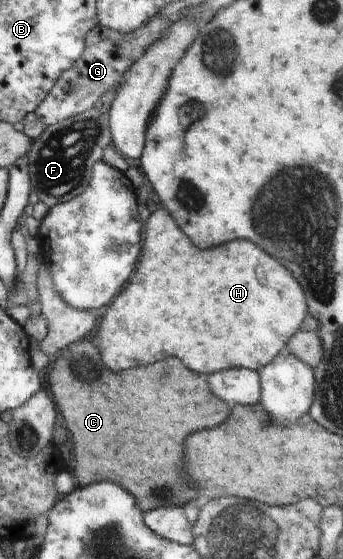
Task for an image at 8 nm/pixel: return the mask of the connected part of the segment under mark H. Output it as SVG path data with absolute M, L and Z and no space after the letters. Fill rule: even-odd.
M165 208L151 213L147 220L146 229L143 258L138 261L133 272L135 276L132 275L129 278L127 281L129 284L126 284L123 290L111 301L105 315L100 316L100 330L98 335L94 337L96 346L99 346L99 350L101 350L103 364L107 368L111 368L113 372L119 372L121 368L135 368L135 366L143 366L143 364L153 364L153 362L161 360L163 356L177 356L179 360L183 360L183 364L187 368L191 368L193 372L199 372L199 374L211 374L211 372L217 372L219 368L221 370L223 368L247 368L259 372L279 353L283 352L287 341L300 330L301 322L308 315L308 304L305 296L303 296L301 286L287 272L287 268L283 268L283 264L279 264L273 256L263 252L253 242L235 240L235 242L227 242L227 244L221 244L221 246L211 248L211 250L199 250L195 244L191 244L191 240L187 240L187 236L181 232L181 228L175 224L175 220L171 218L171 214Z

